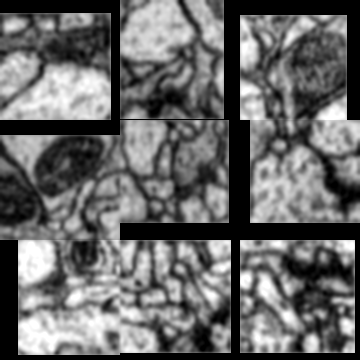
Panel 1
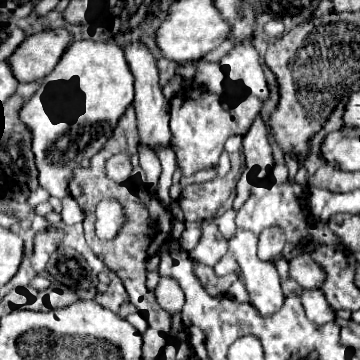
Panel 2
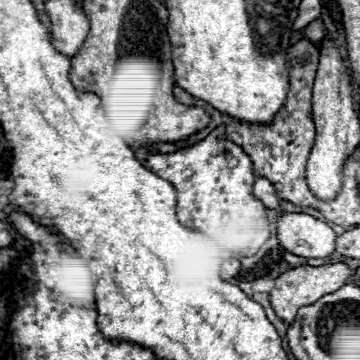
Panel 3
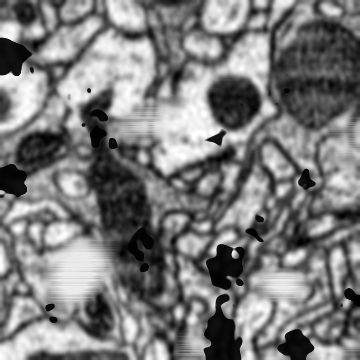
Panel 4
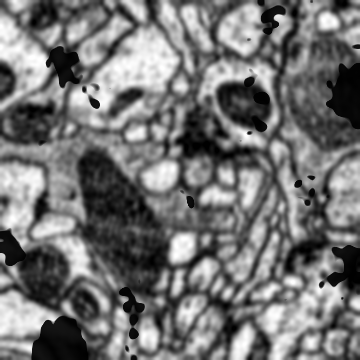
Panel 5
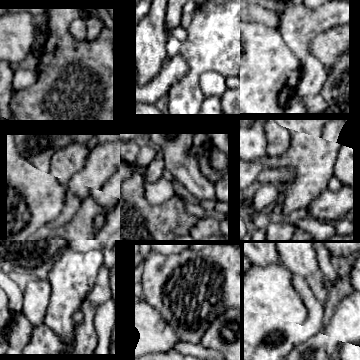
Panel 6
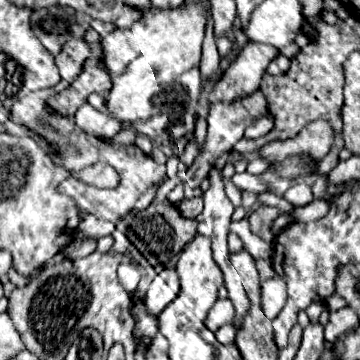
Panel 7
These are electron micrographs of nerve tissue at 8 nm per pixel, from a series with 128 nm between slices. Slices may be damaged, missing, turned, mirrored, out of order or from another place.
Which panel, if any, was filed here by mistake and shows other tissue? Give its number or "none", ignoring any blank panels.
3

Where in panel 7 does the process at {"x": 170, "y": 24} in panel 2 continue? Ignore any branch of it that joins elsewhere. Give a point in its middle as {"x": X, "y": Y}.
{"x": 275, "y": 22}

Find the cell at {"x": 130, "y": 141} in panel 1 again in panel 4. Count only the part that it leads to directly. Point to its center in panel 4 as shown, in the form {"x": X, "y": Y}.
{"x": 126, "y": 14}

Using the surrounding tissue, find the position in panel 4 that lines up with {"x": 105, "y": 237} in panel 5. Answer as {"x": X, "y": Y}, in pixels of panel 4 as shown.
{"x": 120, "y": 236}

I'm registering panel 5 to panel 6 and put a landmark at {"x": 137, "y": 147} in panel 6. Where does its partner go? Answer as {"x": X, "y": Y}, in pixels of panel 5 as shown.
{"x": 141, "y": 128}

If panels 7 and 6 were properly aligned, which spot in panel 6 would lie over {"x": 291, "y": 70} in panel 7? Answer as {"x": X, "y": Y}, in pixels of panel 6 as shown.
{"x": 39, "y": 89}

